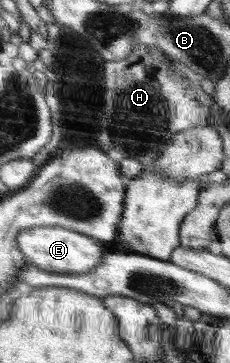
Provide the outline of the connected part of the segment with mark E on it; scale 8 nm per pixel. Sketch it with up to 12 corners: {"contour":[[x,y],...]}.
{"contour":[[57,225],[23,229],[28,263],[87,273],[104,254],[98,240]]}

